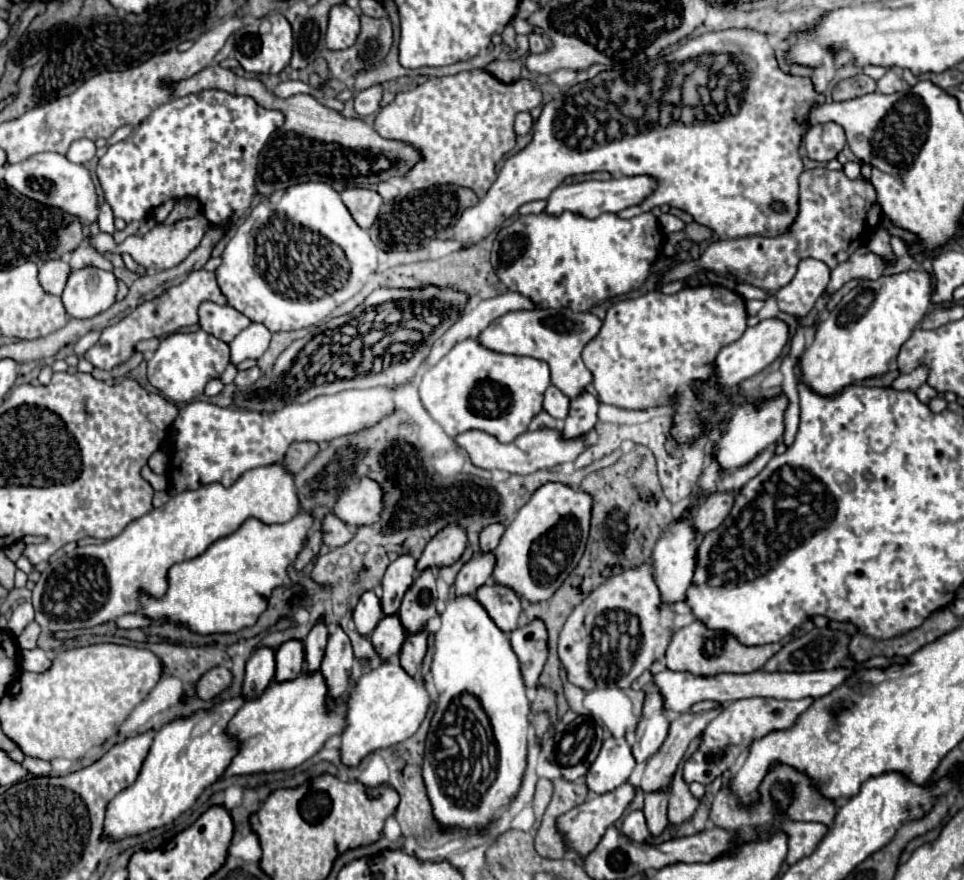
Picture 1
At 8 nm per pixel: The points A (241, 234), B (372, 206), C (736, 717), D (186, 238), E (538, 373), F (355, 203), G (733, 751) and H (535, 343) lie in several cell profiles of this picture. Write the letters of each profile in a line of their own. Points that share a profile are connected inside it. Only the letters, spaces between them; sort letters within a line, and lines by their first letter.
A
B F
C G
D
E
H

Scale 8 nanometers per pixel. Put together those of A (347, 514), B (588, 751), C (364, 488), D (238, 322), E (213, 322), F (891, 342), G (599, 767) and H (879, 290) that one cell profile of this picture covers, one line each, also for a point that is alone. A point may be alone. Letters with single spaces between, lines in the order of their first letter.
A C
B
D E
F H
G

